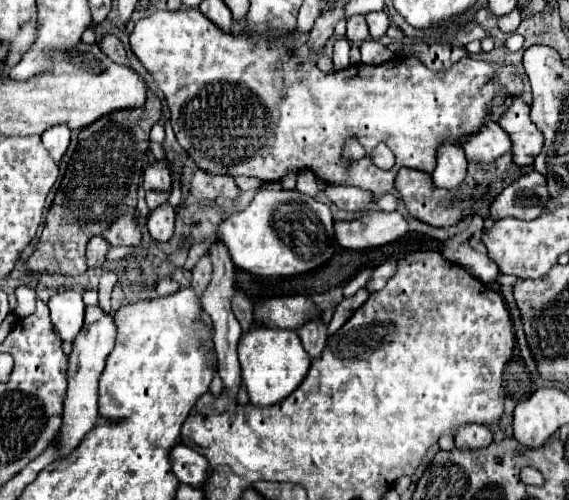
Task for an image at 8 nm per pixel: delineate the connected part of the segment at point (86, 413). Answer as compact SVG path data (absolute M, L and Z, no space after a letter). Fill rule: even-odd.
M100 305L86 307L86 319L84 327L80 331L80 337L72 343L70 353L70 367L68 367L68 393L64 401L64 415L62 415L62 429L56 437L56 443L60 443L60 457L68 455L76 443L82 441L82 437L98 423L98 377L106 365L106 357L110 355L116 341L116 325L114 325L114 313L106 313Z

